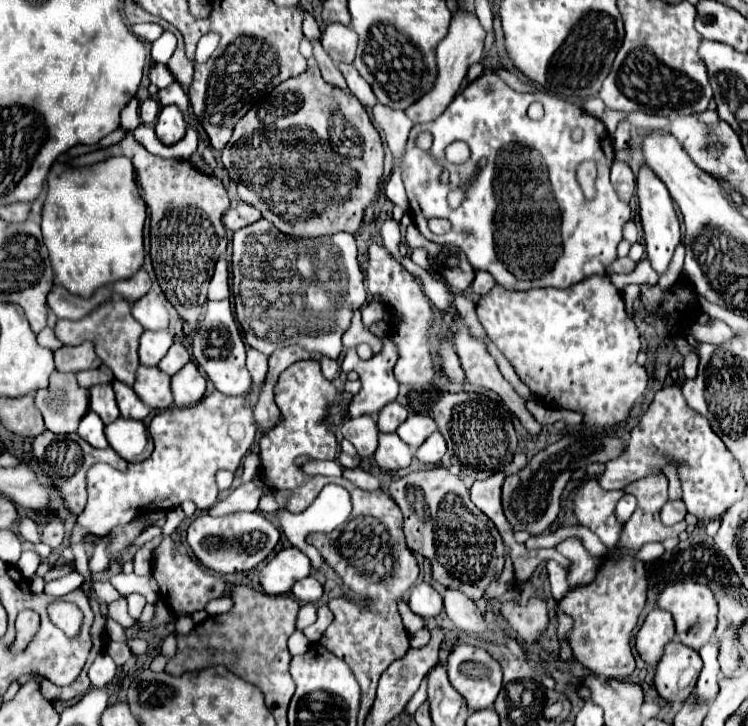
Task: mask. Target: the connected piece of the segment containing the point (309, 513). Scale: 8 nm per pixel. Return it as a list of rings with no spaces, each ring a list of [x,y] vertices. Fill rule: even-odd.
[[[325,485],[323,491],[319,493],[319,497],[317,497],[305,511],[293,515],[293,513],[289,513],[289,511],[285,511],[285,509],[279,509],[279,511],[275,511],[273,515],[275,515],[277,523],[279,523],[279,527],[283,529],[283,533],[287,535],[289,543],[291,543],[293,547],[301,549],[303,553],[307,553],[307,557],[311,559],[311,565],[313,565],[315,569],[321,569],[321,565],[325,563],[325,559],[321,557],[321,553],[319,553],[315,547],[311,547],[309,543],[305,543],[305,537],[311,533],[332,532],[338,526],[338,522],[339,526],[346,523],[347,517],[351,515],[351,497],[349,497],[349,493],[347,493],[343,487],[339,487],[339,485]]]

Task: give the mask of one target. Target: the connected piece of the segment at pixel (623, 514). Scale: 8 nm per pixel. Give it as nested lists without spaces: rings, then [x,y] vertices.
[[[623,495],[623,497],[619,499],[619,503],[617,503],[617,509],[615,509],[617,519],[619,519],[621,523],[627,523],[627,521],[629,521],[629,517],[633,515],[635,507],[637,507],[635,497],[633,497],[633,495]]]

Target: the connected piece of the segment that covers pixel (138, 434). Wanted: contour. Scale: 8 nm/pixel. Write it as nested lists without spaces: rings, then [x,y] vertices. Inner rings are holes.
[[[119,417],[105,427],[105,435],[109,445],[119,451],[119,455],[129,463],[143,461],[153,451],[153,441],[147,437],[147,429],[141,421]]]

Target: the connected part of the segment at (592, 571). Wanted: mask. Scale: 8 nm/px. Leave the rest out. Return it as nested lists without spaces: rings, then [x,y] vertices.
[[[567,539],[567,541],[559,543],[557,551],[571,561],[571,565],[567,569],[569,589],[587,585],[587,583],[591,583],[595,579],[597,569],[601,567],[601,559],[589,555],[579,539]]]

